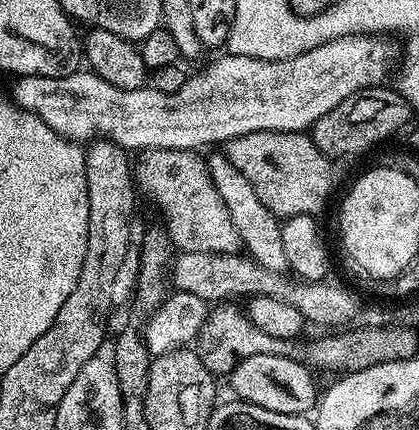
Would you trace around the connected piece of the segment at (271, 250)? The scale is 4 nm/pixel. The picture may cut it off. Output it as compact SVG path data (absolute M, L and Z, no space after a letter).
M220 151L220 153L208 155L206 160L211 181L230 213L245 252L262 267L270 269L270 271L284 273L288 268L288 262L286 253L283 252L282 223L279 216L274 215L270 209L266 208L266 205L262 204L253 185L238 169L234 168L225 152Z

